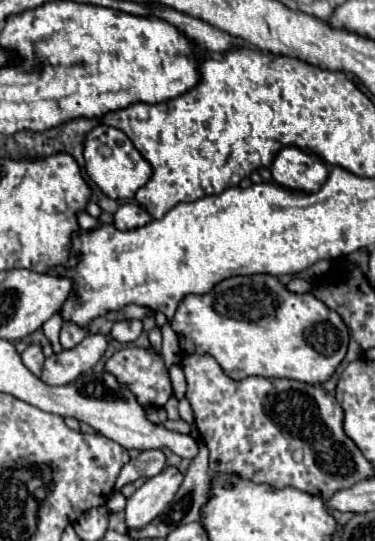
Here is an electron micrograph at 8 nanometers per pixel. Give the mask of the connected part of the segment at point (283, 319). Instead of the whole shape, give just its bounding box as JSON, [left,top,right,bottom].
[172,274,350,384]

